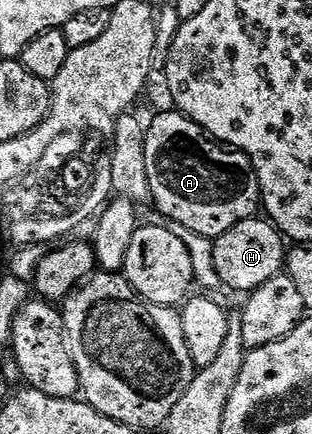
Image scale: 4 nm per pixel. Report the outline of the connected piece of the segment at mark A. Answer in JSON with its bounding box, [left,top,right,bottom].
[146,110,262,236]

